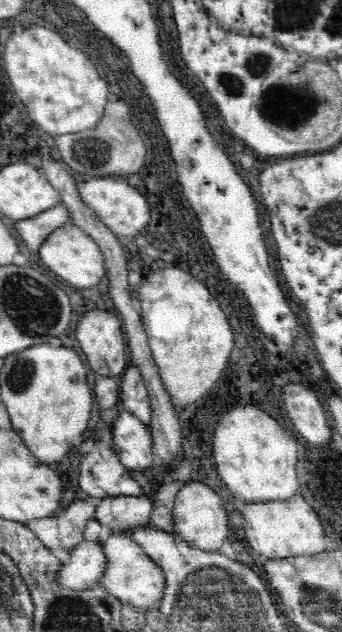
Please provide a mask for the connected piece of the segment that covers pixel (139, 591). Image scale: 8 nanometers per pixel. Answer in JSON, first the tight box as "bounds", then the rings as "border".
{"bounds":[98,533,166,612],"border":[[[115,533],[100,544],[108,558],[108,565],[104,575],[98,579],[99,585],[104,586],[110,594],[116,595],[116,598],[129,602],[137,610],[146,612],[158,609],[166,589],[162,568],[130,536]]]}

